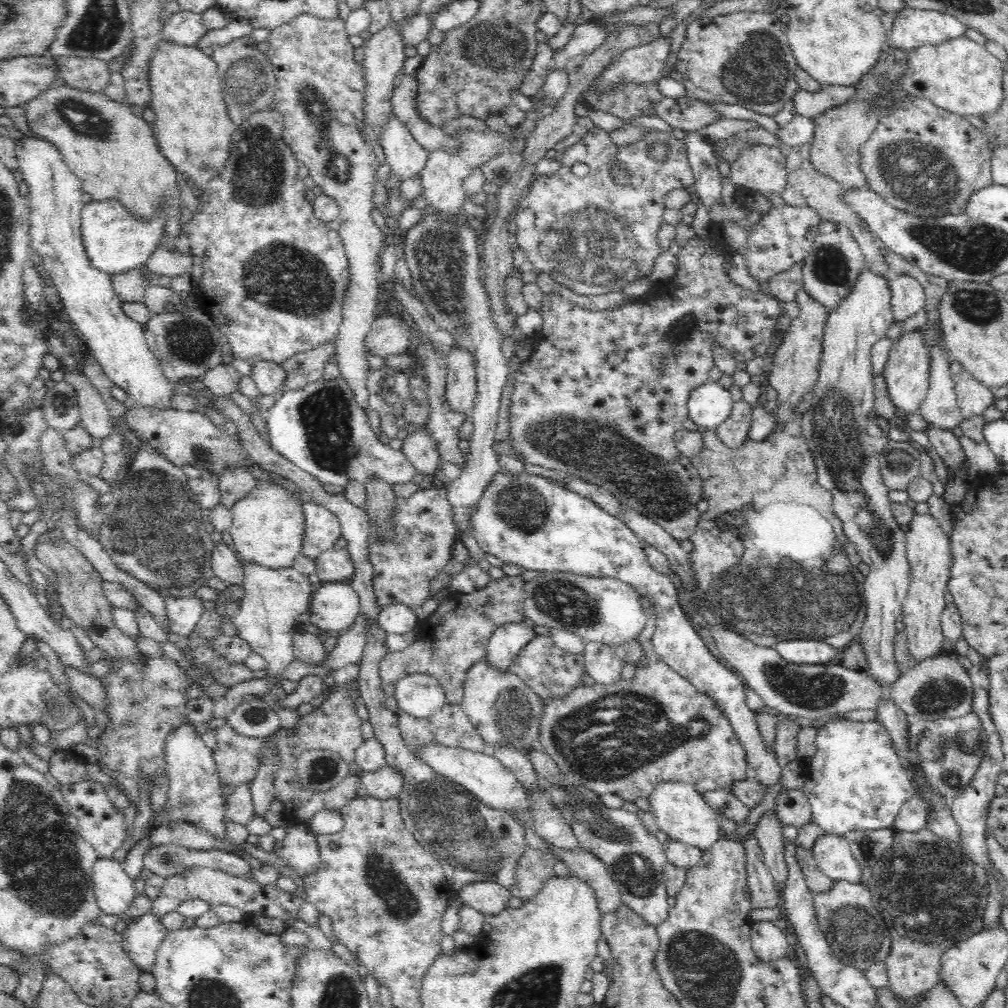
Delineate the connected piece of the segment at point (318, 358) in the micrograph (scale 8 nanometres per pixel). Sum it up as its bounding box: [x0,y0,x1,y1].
[267,344,334,406]

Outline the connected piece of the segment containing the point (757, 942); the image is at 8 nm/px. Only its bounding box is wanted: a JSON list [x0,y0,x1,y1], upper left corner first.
[750,922,791,961]

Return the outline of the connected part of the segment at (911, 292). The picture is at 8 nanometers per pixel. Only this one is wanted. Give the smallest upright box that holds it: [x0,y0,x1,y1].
[888,273,926,320]

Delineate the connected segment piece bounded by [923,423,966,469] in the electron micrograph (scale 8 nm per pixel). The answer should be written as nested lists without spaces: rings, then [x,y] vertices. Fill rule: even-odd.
[[[928,423],[923,432],[930,440],[929,449],[934,450],[948,465],[948,468],[956,469],[960,468],[960,465],[966,460],[966,456],[959,444],[959,438],[954,436],[952,431],[952,429],[944,430]]]

